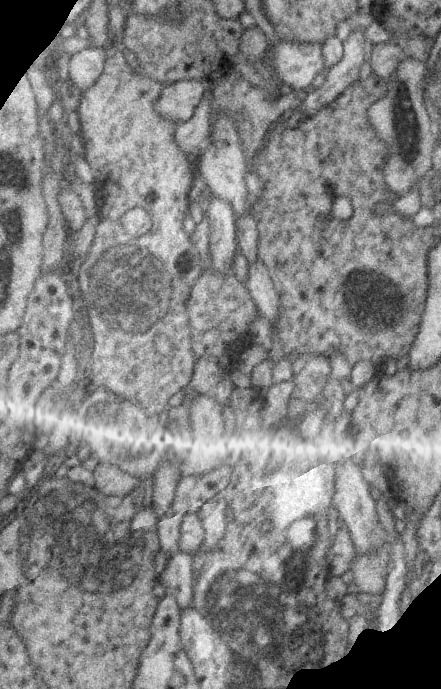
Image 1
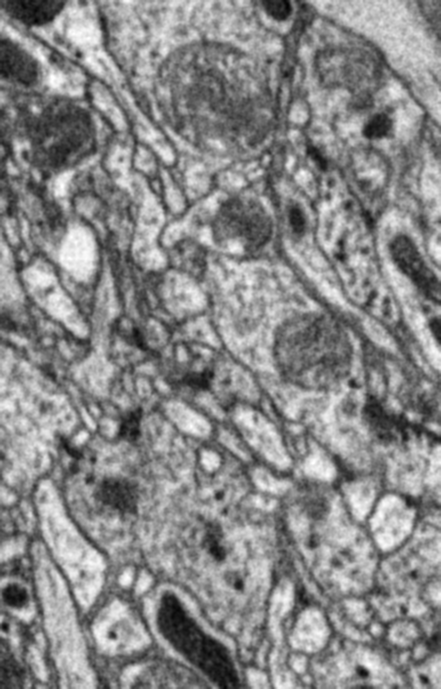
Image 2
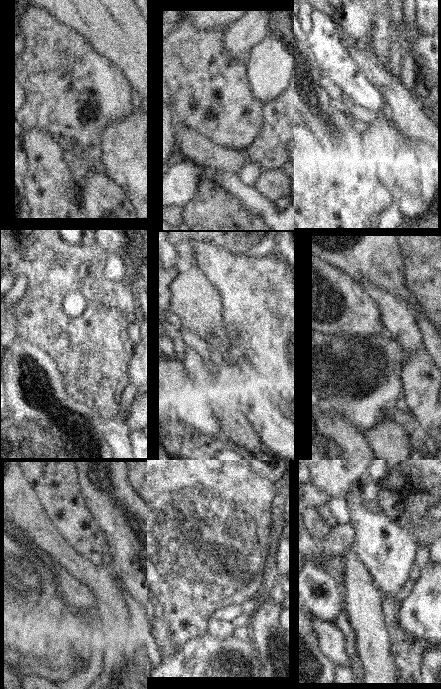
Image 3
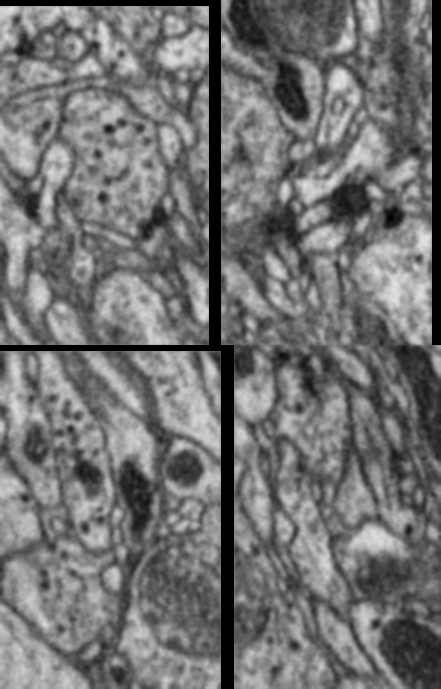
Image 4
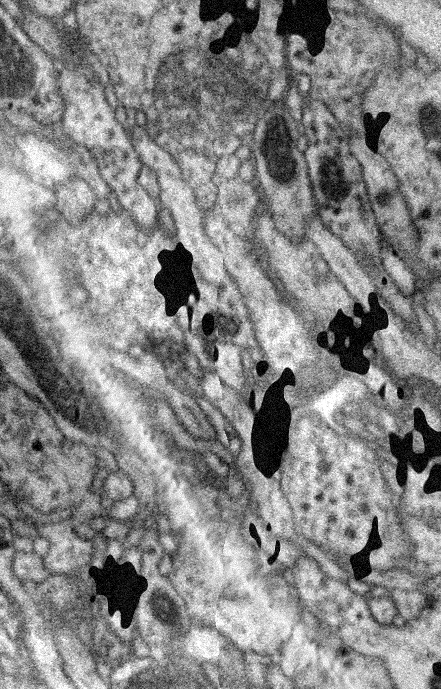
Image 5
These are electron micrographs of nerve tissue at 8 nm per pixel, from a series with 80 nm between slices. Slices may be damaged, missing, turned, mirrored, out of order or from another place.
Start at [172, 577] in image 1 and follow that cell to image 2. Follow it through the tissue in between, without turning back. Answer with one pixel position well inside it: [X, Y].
[100, 97]

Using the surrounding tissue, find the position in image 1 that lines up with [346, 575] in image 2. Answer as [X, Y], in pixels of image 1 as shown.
[242, 91]

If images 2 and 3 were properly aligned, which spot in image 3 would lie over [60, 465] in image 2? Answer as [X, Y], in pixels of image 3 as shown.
[367, 460]

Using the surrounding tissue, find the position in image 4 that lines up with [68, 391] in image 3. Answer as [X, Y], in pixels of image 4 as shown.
[256, 70]

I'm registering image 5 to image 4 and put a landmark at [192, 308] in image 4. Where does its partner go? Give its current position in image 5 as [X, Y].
[238, 363]

